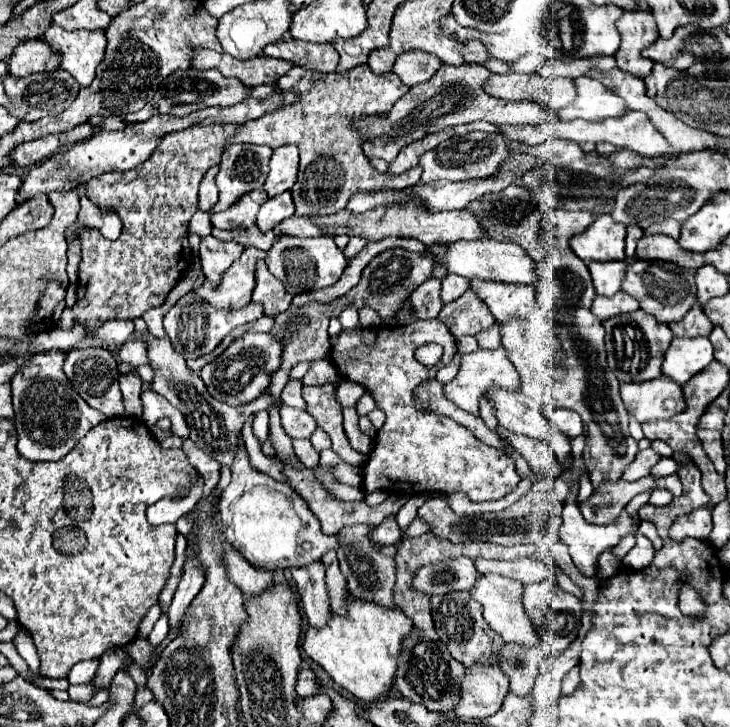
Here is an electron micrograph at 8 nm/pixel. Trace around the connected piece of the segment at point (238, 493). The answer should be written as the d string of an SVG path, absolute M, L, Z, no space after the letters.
M242 436L234 450L234 462L230 468L232 482L220 498L220 530L250 564L264 570L284 570L312 564L320 560L326 550L338 548L336 536L324 536L320 532L320 524L304 498L294 490L276 490L288 486L250 466Z

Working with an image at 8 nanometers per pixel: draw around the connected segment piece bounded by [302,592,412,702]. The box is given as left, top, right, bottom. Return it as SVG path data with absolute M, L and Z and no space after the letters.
M346 592L346 600L348 606L344 616L332 612L324 628L306 628L302 648L338 686L362 702L376 702L394 684L400 644L404 636L412 632L412 620L398 608L384 608L360 598L356 600L350 592Z

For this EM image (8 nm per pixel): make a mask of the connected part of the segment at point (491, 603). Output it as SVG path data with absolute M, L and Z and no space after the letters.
M484 574L470 588L470 596L482 604L484 620L490 624L492 630L500 632L504 642L518 642L518 644L524 644L528 648L536 646L540 642L540 638L536 636L536 632L532 628L532 622L528 620L528 616L524 616L524 608L520 604L520 596L522 596L520 582L508 580L504 576L496 576L496 574Z

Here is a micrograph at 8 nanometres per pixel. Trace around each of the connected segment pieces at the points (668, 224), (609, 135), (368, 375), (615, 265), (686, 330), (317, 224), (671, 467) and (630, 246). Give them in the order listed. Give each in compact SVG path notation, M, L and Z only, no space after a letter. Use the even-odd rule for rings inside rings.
M676 220L654 222L654 224L650 224L648 232L650 232L650 234L668 234L668 236L672 236L672 238L678 238L678 236L680 236L680 222L676 222Z
M626 112L620 118L608 118L602 122L588 122L588 120L574 120L574 122L546 122L540 126L502 126L502 136L510 138L510 140L518 140L524 144L540 144L546 142L550 138L564 138L564 140L572 140L578 144L584 142L610 142L614 146L620 148L630 148L642 156L660 156L664 152L674 152L674 148L670 148L670 144L660 136L660 132L656 132L656 128L652 128L650 120L644 116L644 112Z
M420 320L400 328L360 328L332 338L332 360L338 372L348 380L364 384L378 408L386 412L386 422L378 430L368 464L362 468L364 492L384 490L406 496L420 492L464 492L470 500L484 502L506 496L520 482L514 460L502 450L482 444L468 428L452 418L420 412L414 406L414 388L424 380L432 380L438 368L446 366L454 354L456 340L448 336L448 328L440 320ZM430 342L440 344L444 354L436 366L428 368L416 360L414 352Z
M588 262L588 270L594 280L596 294L600 296L612 296L620 290L622 278L624 278L624 268L628 262Z
M696 304L680 322L672 322L670 330L674 332L674 336L678 338L696 338L696 336L710 336L712 332L712 322L708 320L708 316L704 316L702 308Z
M410 200L404 204L396 204L396 206L388 206L388 208L378 208L372 212L364 212L364 214L356 214L356 216L348 216L348 212L340 210L332 216L290 216L288 220L280 222L276 228L268 230L268 232L260 232L256 226L252 228L238 228L238 230L212 230L214 238L220 240L236 240L242 246L256 246L260 250L270 250L274 240L280 236L338 236L338 234L346 234L346 236L362 236L368 242L378 242L382 238L388 236L400 236L400 238L416 238L420 240L424 246L432 244L432 242L452 242L452 240L476 240L476 238L486 238L484 230L478 226L476 216L472 216L466 210L452 210L452 212L434 212L428 214L428 210L418 202L418 200Z
M662 458L662 460L656 464L656 468L652 468L650 476L654 476L654 478L670 476L670 474L676 472L676 468L678 468L678 464L676 464L672 458Z
M636 224L626 226L626 258L636 258L636 242L642 236L642 228Z

